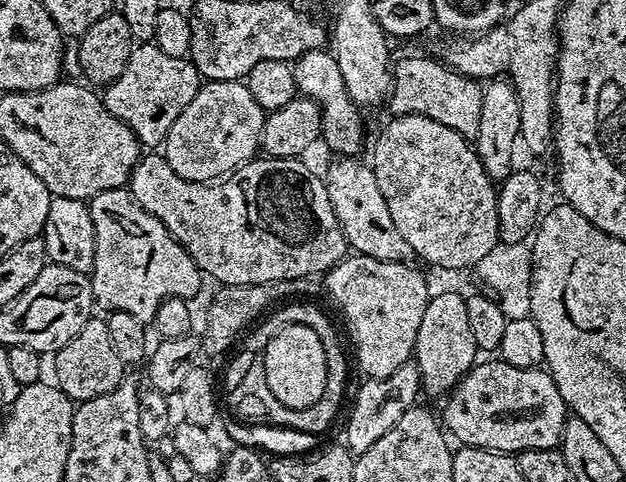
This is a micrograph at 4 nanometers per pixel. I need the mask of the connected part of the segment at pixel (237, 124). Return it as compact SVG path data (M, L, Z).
M204 81L197 96L185 108L161 144L161 153L181 176L190 182L210 182L231 173L236 166L250 162L259 150L259 137L265 111L253 100L253 92L242 81Z

